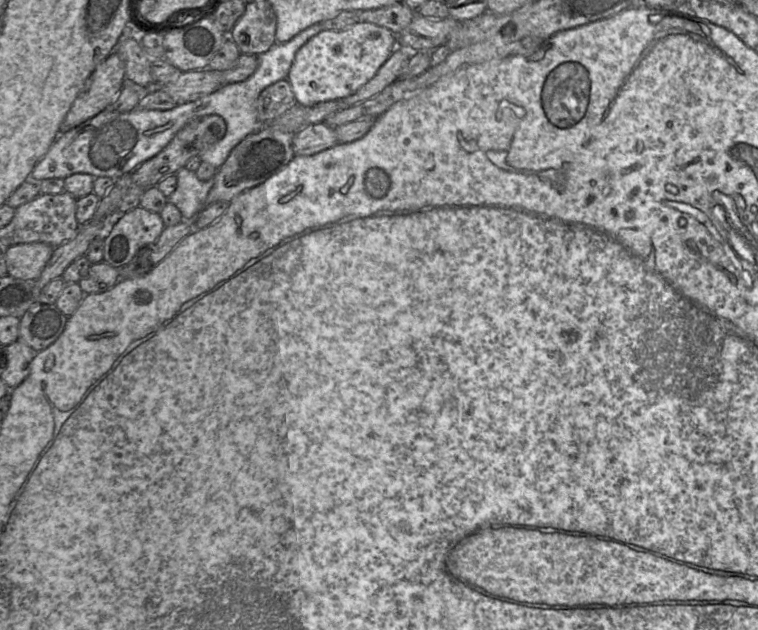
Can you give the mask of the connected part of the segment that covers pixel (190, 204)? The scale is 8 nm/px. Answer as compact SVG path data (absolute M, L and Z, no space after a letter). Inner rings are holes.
M183 167L176 173L177 188L167 197L181 212L184 220L193 221L205 207L206 198L214 185L214 177L200 180L195 172Z

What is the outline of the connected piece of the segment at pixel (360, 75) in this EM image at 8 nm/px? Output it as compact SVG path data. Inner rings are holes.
M359 22L344 30L323 30L296 52L287 80L297 103L303 106L340 100L371 80L397 46L396 34L369 22Z

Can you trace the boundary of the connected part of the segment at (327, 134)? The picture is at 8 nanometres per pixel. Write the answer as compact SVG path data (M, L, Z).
M325 123L305 126L294 134L292 148L295 156L309 156L338 143L335 128Z

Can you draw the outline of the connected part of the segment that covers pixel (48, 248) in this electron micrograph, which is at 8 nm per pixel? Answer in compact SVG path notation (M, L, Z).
M21 243L4 248L8 275L22 280L38 280L54 247L47 243Z

